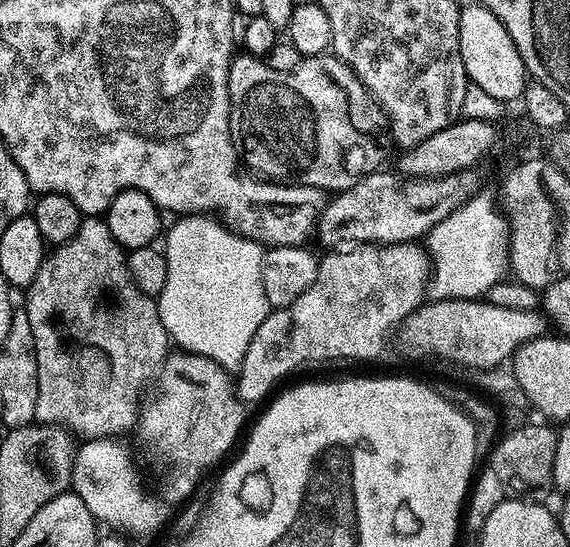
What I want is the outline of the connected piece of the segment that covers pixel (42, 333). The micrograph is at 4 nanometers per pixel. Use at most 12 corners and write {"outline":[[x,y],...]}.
{"outline":[[107,219],[22,304],[36,420],[120,438],[170,355]]}

